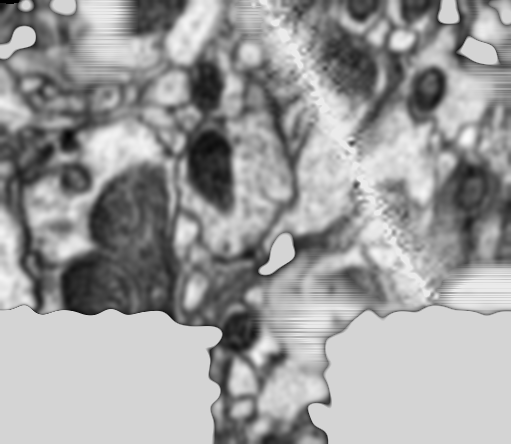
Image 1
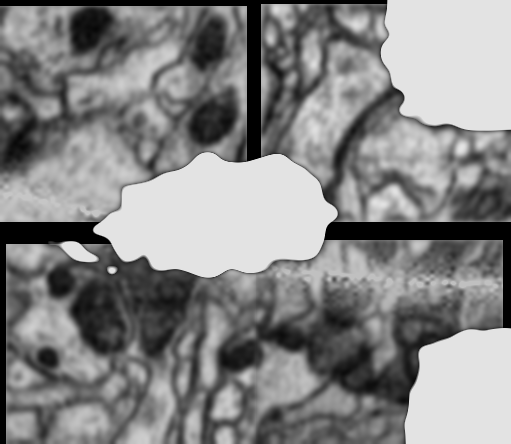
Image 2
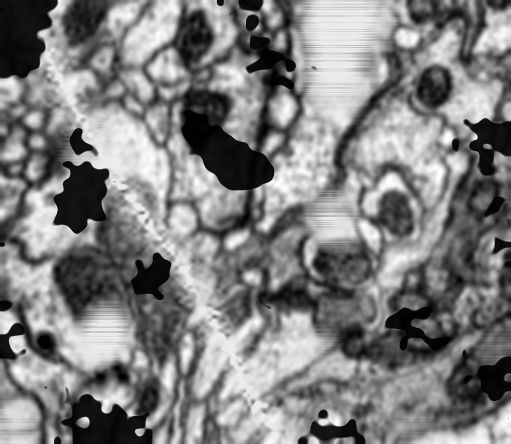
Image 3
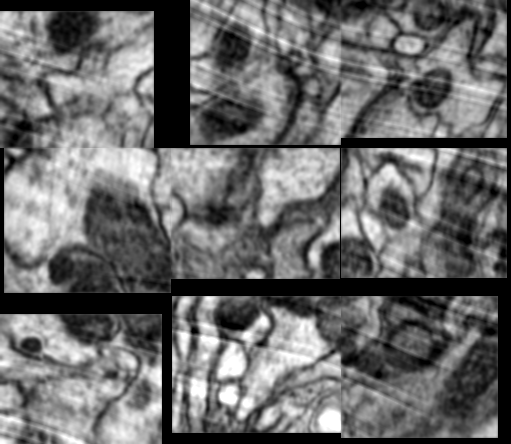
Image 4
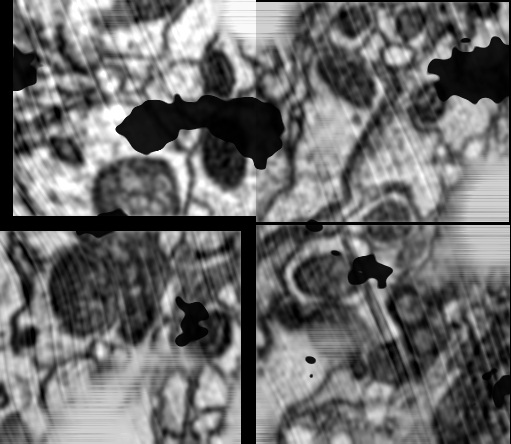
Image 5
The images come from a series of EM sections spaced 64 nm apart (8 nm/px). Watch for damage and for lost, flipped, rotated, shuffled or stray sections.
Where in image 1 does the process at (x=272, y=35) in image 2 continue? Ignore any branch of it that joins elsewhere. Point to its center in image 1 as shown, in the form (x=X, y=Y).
(x=247, y=57)

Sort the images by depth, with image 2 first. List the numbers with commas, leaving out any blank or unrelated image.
2, 4, 3, 5, 1

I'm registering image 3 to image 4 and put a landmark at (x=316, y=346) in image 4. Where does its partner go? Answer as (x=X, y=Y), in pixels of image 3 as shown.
(x=311, y=344)

